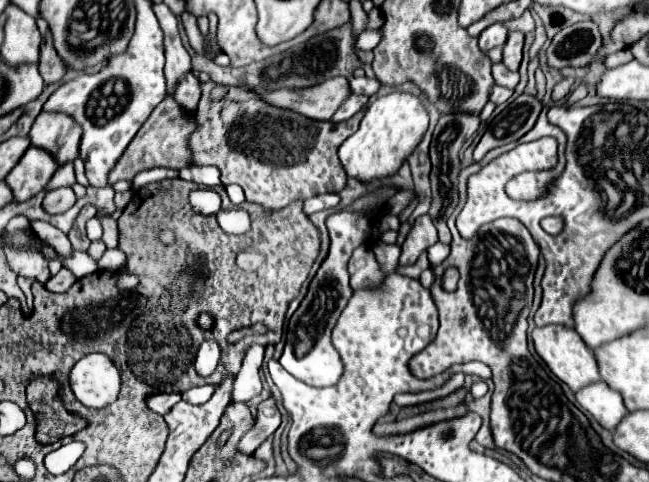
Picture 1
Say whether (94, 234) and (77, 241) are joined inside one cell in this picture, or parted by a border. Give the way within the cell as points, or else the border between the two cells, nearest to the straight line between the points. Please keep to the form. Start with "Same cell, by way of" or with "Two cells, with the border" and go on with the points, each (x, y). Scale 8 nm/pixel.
Two cells, with the border (90, 241), (87, 236), (86, 225), (87, 222), (91, 220), (91, 218), (94, 218), (98, 215)

